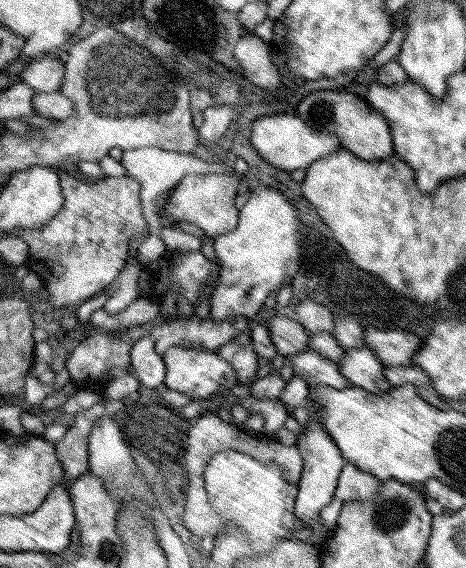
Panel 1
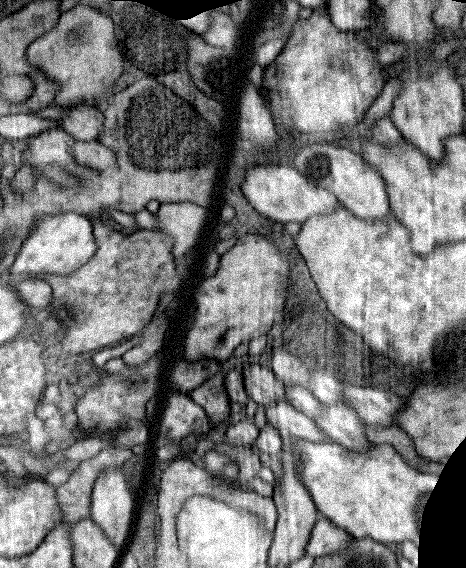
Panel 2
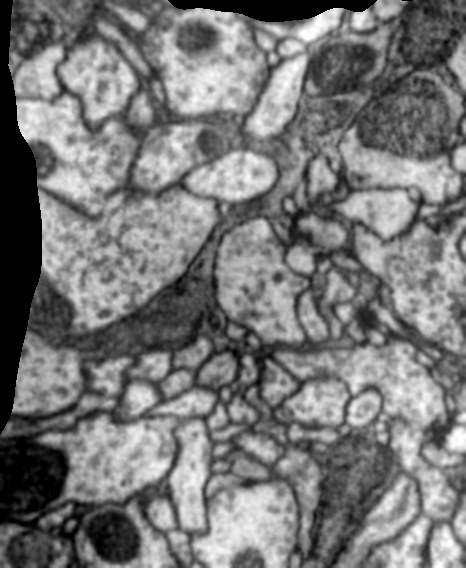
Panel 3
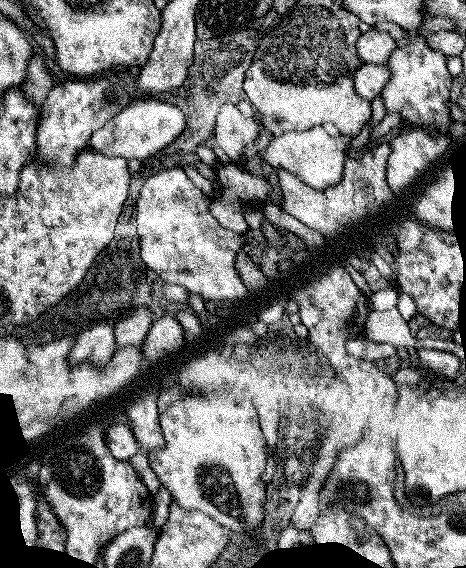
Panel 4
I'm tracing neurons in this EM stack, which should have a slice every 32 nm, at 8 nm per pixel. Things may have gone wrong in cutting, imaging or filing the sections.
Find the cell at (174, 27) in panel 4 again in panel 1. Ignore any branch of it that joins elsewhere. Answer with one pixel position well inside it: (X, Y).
(249, 52)

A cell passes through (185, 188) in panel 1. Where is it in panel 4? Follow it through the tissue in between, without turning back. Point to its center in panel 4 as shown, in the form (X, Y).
(239, 187)

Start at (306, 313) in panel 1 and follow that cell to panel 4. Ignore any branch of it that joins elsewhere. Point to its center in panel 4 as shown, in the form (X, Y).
(131, 331)

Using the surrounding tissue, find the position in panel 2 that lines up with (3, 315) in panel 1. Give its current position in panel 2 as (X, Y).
(15, 356)

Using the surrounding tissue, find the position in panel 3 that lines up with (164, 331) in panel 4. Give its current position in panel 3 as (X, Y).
(218, 365)

